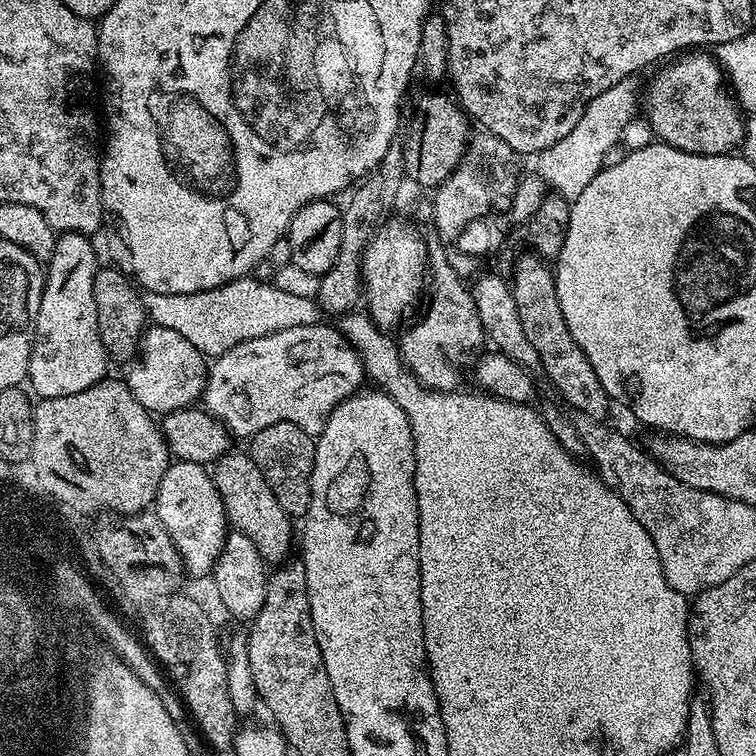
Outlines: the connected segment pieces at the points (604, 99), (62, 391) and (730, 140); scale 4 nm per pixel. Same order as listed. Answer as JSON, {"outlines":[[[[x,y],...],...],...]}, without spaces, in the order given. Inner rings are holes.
{"outlines":[[[[628,76],[622,82],[610,86],[610,90],[602,90],[602,94],[598,94],[598,98],[591,100],[582,110],[582,118],[578,118],[574,130],[535,157],[541,178],[552,187],[549,189],[555,195],[563,196],[569,202],[575,200],[582,190],[586,190],[586,186],[590,186],[600,169],[605,167],[609,159],[608,151],[619,142],[628,119],[638,112],[637,93],[642,88],[638,81],[636,76]]],[[[61,232],[57,235],[56,245],[52,251],[52,258],[46,264],[44,293],[38,302],[36,321],[32,323],[32,349],[30,350],[30,358],[28,359],[28,375],[26,377],[27,383],[32,383],[33,390],[37,392],[37,397],[46,400],[65,396],[66,394],[78,394],[78,390],[86,390],[109,375],[108,364],[110,365],[110,357],[108,349],[102,346],[102,338],[98,334],[98,310],[94,306],[94,278],[96,277],[98,261],[96,261],[96,248],[91,244],[92,242],[89,237],[82,235],[80,232]]],[[[696,50],[668,62],[673,64],[657,67],[651,73],[652,81],[643,89],[642,112],[648,115],[648,124],[657,141],[690,154],[723,156],[731,153],[744,139],[746,120],[730,95],[720,64],[711,55],[704,54]]]]}

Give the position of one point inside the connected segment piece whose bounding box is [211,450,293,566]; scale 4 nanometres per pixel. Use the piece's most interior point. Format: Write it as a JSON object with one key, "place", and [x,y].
{"place":[250,505]}

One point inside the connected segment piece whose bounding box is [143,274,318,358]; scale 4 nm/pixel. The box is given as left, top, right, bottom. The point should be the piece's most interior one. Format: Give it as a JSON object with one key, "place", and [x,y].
{"place":[214,321]}

